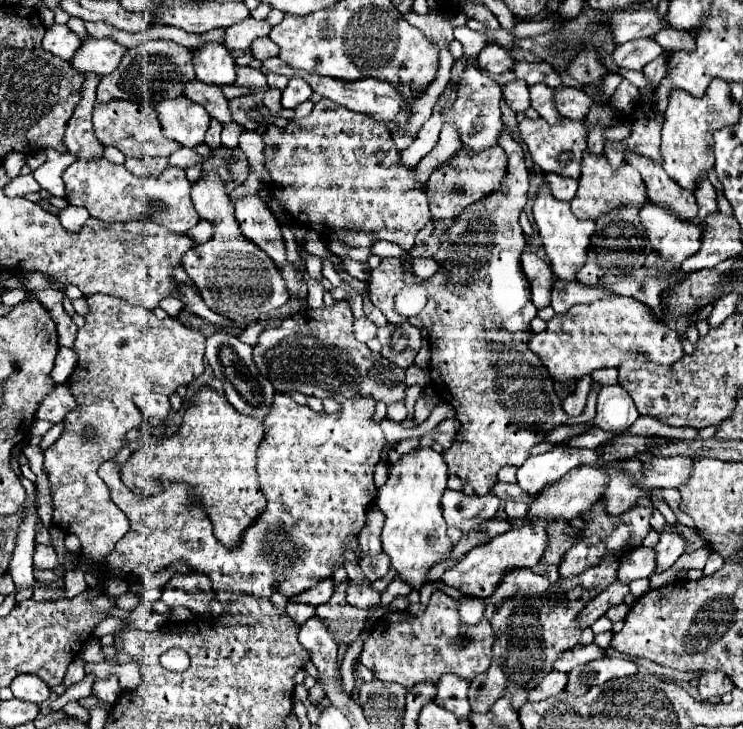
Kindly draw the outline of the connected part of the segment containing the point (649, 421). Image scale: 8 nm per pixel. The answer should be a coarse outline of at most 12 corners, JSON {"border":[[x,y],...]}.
{"border":[[639,416],[627,432],[683,440],[696,439],[698,429],[671,427]]}

